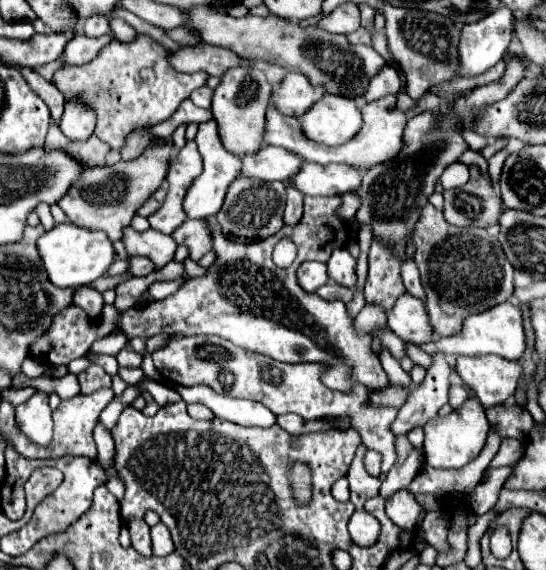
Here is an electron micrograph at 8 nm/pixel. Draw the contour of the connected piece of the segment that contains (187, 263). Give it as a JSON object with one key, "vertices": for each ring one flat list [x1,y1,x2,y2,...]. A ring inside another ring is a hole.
{"vertices":[[190,257,184,260,185,273,190,277,199,277,207,273,208,267,199,266,196,262,191,260]]}

